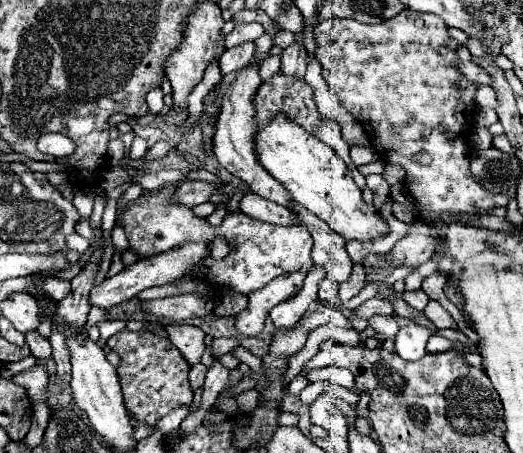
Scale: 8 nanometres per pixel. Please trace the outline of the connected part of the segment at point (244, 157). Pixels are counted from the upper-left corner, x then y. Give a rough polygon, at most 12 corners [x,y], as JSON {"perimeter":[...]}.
{"perimeter":[[273,37],[255,41],[253,63],[223,95],[213,151],[253,193],[293,209],[293,199],[257,163],[255,95]]}

